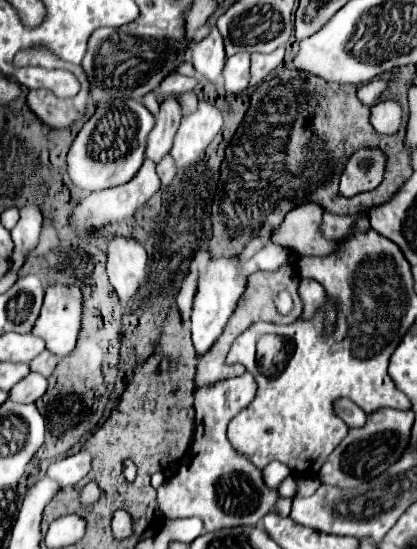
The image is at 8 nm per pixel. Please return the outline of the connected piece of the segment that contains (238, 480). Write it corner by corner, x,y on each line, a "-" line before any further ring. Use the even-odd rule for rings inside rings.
249,372
237,378
227,378
211,386
203,386
195,393
193,442
177,472
165,480
157,491
157,503
167,519
197,516
205,522
205,532
215,532
231,526
257,526
257,522
275,508
279,492
269,488
261,478
261,470
237,452
227,438
227,424
231,416
239,414
257,392
257,384
-
217,388
217,390
203,390

